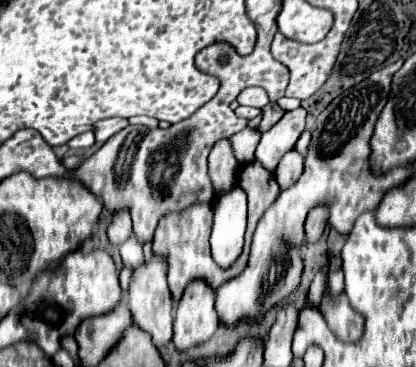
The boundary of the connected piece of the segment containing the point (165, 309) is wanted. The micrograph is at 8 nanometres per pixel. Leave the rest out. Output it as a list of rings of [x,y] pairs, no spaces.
[[[151,254],[151,258],[147,262],[143,262],[141,266],[133,268],[133,276],[131,276],[131,286],[129,286],[129,310],[133,314],[133,322],[145,330],[147,334],[151,334],[153,344],[159,348],[163,344],[167,344],[173,336],[173,296],[171,290],[167,288],[167,264],[163,264],[163,260],[159,260],[159,256]]]

